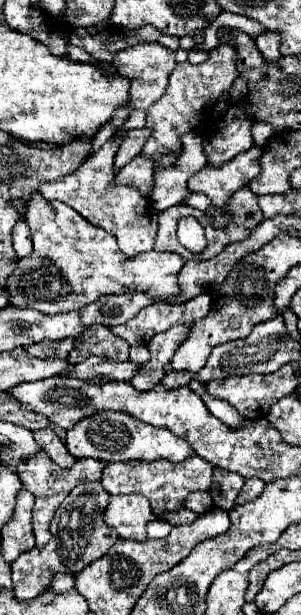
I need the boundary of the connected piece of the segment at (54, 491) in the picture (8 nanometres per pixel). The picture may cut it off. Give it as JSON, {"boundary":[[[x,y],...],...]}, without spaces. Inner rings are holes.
{"boundary":[[[38,451],[38,455],[32,455],[28,459],[22,459],[22,463],[18,465],[18,475],[24,481],[24,487],[28,491],[34,493],[36,503],[34,503],[34,537],[36,537],[36,545],[44,545],[50,539],[50,521],[54,517],[54,511],[60,507],[60,503],[66,499],[66,495],[80,483],[90,483],[90,481],[100,481],[102,479],[102,471],[104,471],[104,463],[98,459],[76,459],[76,463],[70,469],[62,469],[58,467],[44,451]]]}

